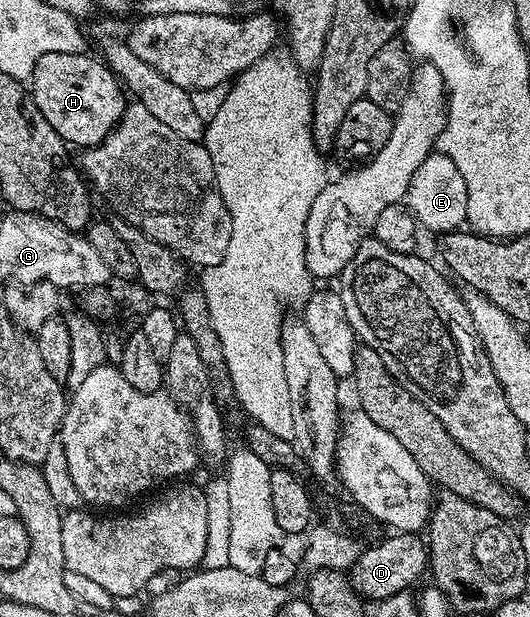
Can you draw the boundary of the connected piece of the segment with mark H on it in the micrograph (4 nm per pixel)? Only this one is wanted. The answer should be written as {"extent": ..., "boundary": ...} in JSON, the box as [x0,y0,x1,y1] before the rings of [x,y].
{"extent":[29,52,129,147],"boundary":[[[49,52],[37,60],[29,79],[29,97],[37,104],[41,116],[72,147],[102,144],[105,136],[123,119],[129,105],[128,99],[123,99],[125,90],[115,73],[106,62],[95,58],[90,58],[87,52]]]}

